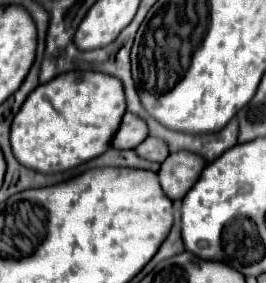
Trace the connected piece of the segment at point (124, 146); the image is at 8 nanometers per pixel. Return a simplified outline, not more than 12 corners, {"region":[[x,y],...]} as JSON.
{"region":[[126,112],[112,146],[136,148],[148,138],[146,122]]}

